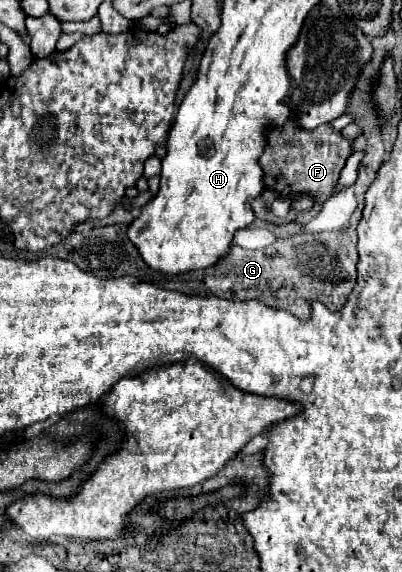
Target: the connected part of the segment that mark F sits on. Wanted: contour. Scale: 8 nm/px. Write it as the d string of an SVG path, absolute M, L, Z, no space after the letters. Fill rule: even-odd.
M287 98L287 106L291 110L291 118L283 126L271 126L271 132L267 132L265 150L259 156L259 164L263 168L263 184L267 190L275 190L283 198L307 192L315 196L317 204L323 204L335 194L339 174L347 158L353 154L353 140L343 138L341 132L333 130L331 124L323 124L313 130L301 128L291 98Z

